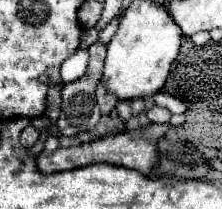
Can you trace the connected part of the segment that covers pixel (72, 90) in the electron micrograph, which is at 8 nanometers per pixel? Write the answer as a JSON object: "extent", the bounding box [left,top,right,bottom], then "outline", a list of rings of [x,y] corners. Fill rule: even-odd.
{"extent":[57,42,105,136],"outline":[[[95,42],[89,46],[89,66],[87,74],[63,88],[61,116],[57,120],[57,128],[61,136],[77,136],[79,132],[91,130],[97,126],[101,112],[95,98],[95,86],[103,74],[105,62],[105,44]]]}

